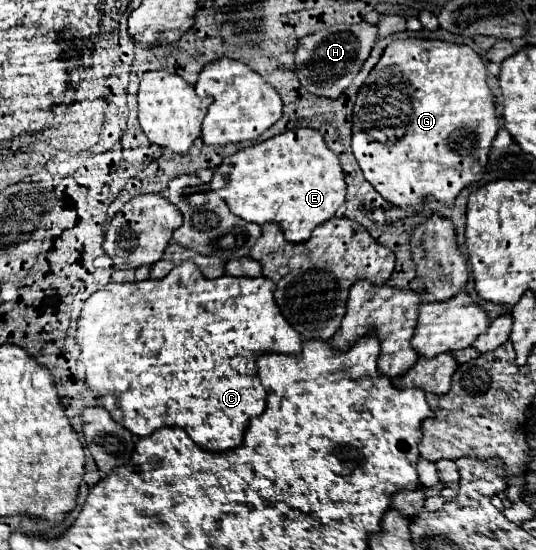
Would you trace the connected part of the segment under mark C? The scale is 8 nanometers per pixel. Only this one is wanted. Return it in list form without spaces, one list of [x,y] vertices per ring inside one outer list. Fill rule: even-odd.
[[[180,264],[176,266],[166,278],[162,280],[142,280],[142,282],[132,282],[132,284],[108,284],[102,290],[94,292],[82,306],[80,318],[78,318],[78,330],[76,330],[76,344],[80,346],[80,362],[86,368],[86,384],[92,390],[94,398],[100,400],[100,406],[108,410],[114,422],[122,424],[126,430],[132,434],[144,438],[150,436],[154,430],[164,428],[164,426],[178,426],[188,430],[188,436],[198,444],[202,450],[208,452],[224,452],[238,448],[244,440],[244,432],[248,428],[248,422],[254,416],[260,416],[266,408],[266,392],[260,386],[260,378],[256,374],[256,358],[266,352],[276,352],[276,354],[300,354],[302,350],[302,340],[292,326],[284,320],[280,314],[276,302],[274,302],[274,284],[272,280],[260,276],[260,278],[232,278],[232,276],[220,276],[216,280],[206,280],[196,264]]]

